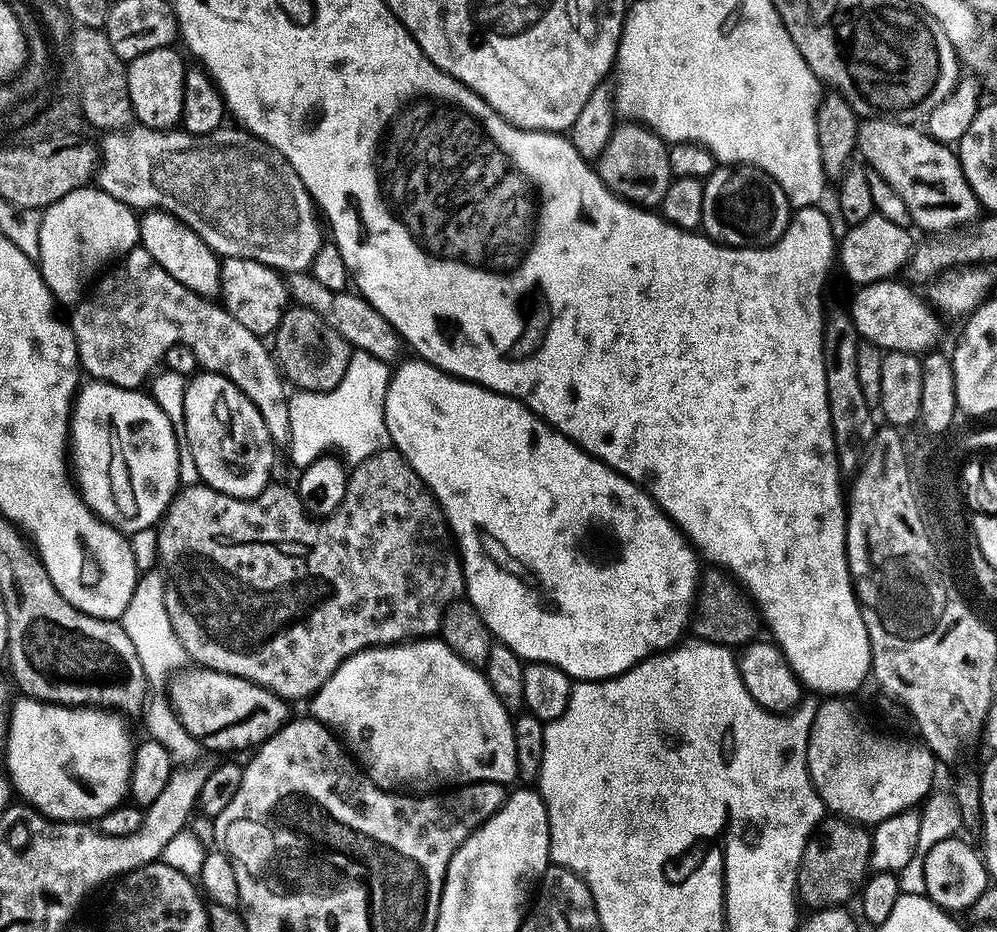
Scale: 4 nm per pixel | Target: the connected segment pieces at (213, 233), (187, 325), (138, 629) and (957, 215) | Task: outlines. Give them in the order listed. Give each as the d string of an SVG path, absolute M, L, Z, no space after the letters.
M132 126L127 130L117 130L107 133L103 137L104 141L99 141L98 144L98 151L100 153L98 187L106 194L118 198L123 204L128 204L134 210L159 210L161 212L169 212L172 216L176 216L183 224L190 226L190 230L198 233L214 249L217 256L221 258L233 256L234 258L257 260L266 266L275 268L281 274L309 271L312 263L315 261L315 256L318 254L321 246L326 242L326 232L322 227L322 220L318 215L318 209L312 203L312 196L306 190L302 178L298 178L294 166L290 166L290 162L286 162L286 158L282 154L278 154L278 150L274 150L269 144L262 142L257 136L252 135L252 133L245 132L239 126L228 127L221 126L216 131L205 136L195 136L183 130L161 130L143 126Z
M137 246L130 249L119 263L109 267L71 312L70 323L78 346L80 367L87 375L89 372L92 380L105 380L119 388L139 389L143 385L140 383L144 379L147 381L161 367L169 348L175 344L185 344L197 356L203 371L217 372L230 378L230 382L234 382L234 386L238 386L238 390L242 390L242 394L246 394L246 398L258 406L258 414L262 414L262 422L266 422L273 445L287 445L290 438L289 389L269 345L267 348L264 345L267 343L261 337L246 330L246 326L242 326L242 322L238 322L238 318L230 315L219 303L207 296L194 294L194 290L186 290L186 286L182 286L178 278L166 274L166 270L162 270L162 266L158 266L158 262L154 262L144 248Z
M159 571L148 572L145 576L143 573L137 579L136 589L134 594L130 594L130 602L124 611L122 623L126 634L130 634L130 642L134 642L134 650L138 650L142 670L153 689L163 689L170 677L179 673L189 663L188 651L172 629L170 614L166 614L164 577Z
M861 119L856 152L871 171L894 186L902 202L906 202L906 210L910 210L913 225L928 232L924 234L952 234L981 215L980 203L974 190L970 190L970 182L966 182L959 155L949 145L929 136L923 127L893 120Z

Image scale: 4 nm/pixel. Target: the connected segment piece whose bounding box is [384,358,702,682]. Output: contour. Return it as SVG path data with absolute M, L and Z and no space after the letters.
M401 359L388 377L384 407L388 438L391 447L401 452L406 462L410 462L418 478L422 478L422 482L444 511L464 566L466 598L478 610L478 614L482 614L482 622L486 622L493 637L510 650L514 650L514 654L518 654L521 660L558 666L576 682L608 680L630 670L647 656L657 655L681 643L685 635L683 632L687 628L689 631L690 621L694 616L696 593L702 575L701 561L696 549L689 544L688 537L657 506L655 500L633 480L626 479L610 465L588 455L579 444L563 436L539 416L535 416L521 400L504 396L500 392L491 392L489 388L472 384L469 380L449 376L426 360L411 359Z

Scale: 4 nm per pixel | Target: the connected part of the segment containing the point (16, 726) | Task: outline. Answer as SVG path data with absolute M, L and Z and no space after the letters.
M31 698L17 699L8 723L6 761L6 775L12 781L15 795L52 820L99 821L107 812L125 803L129 795L134 739L124 723L123 715L103 708L46 704Z

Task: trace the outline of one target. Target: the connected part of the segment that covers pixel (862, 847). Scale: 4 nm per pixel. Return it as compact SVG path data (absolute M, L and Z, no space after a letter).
M843 818L821 820L801 852L800 866L794 872L799 903L809 904L812 910L847 905L847 900L859 893L869 875L871 844L872 833L865 825Z

